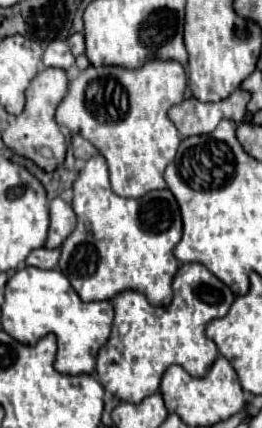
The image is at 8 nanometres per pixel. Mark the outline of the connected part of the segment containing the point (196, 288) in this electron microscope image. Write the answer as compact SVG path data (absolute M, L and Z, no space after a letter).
M203 264L179 266L173 286L175 298L167 308L149 304L147 298L135 290L125 290L111 300L115 308L113 332L99 352L97 376L103 388L123 402L135 404L153 394L171 364L183 366L191 376L203 376L219 356L215 342L205 336L205 328L211 320L223 318L229 312L235 300L233 292Z

